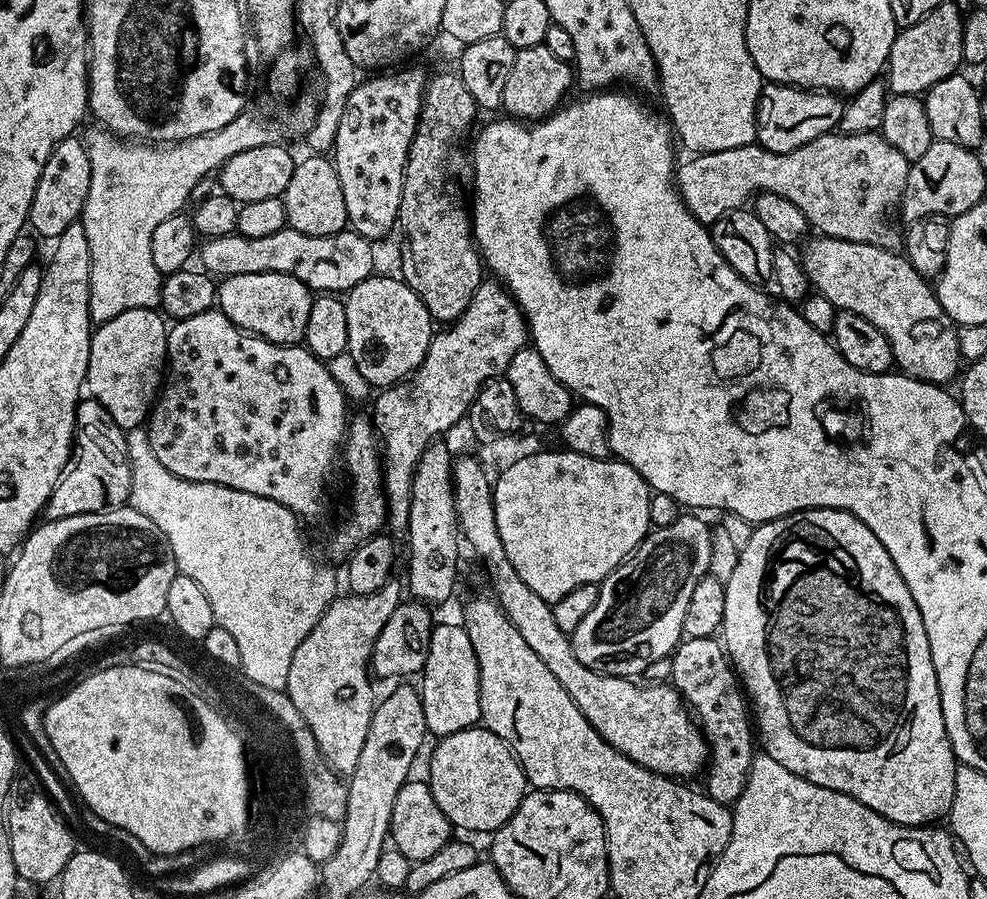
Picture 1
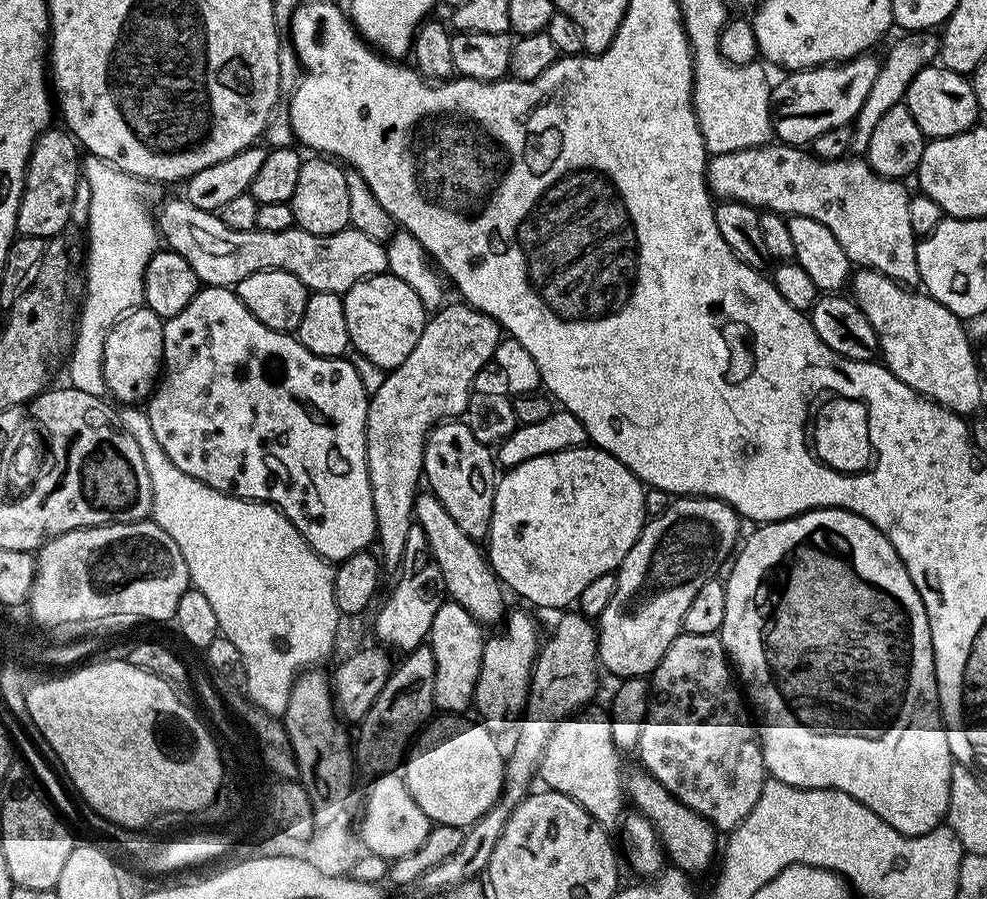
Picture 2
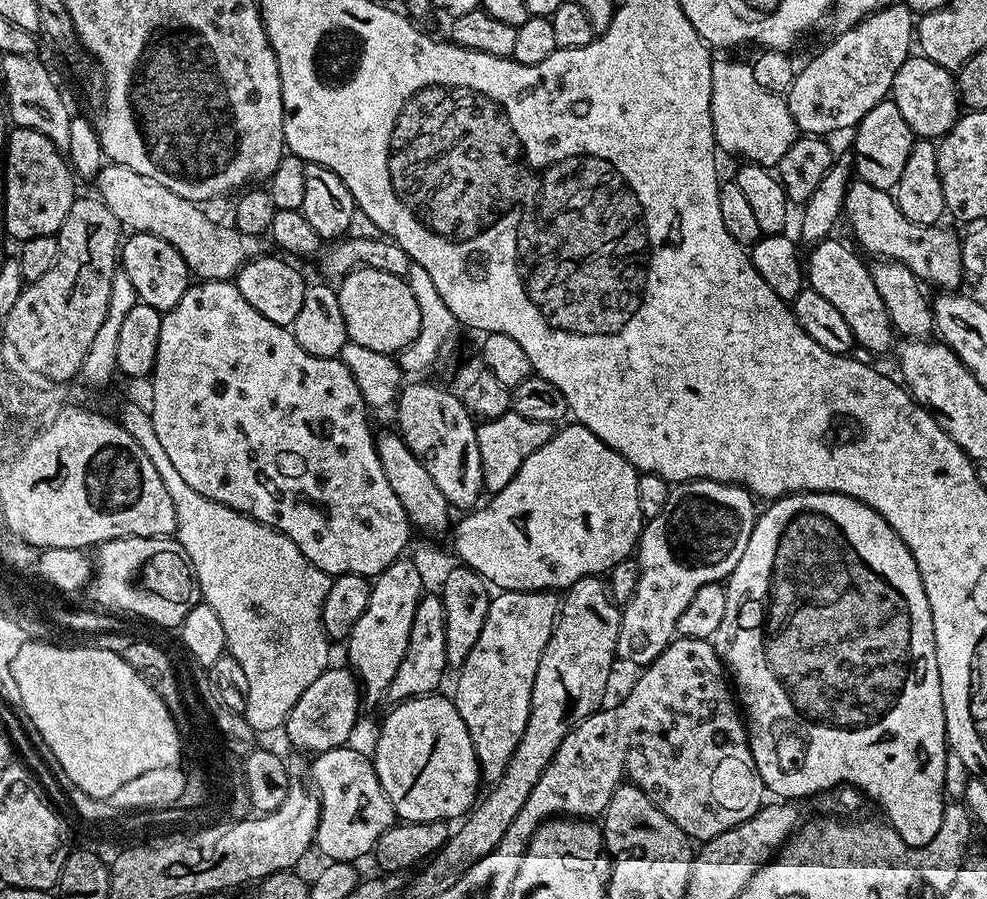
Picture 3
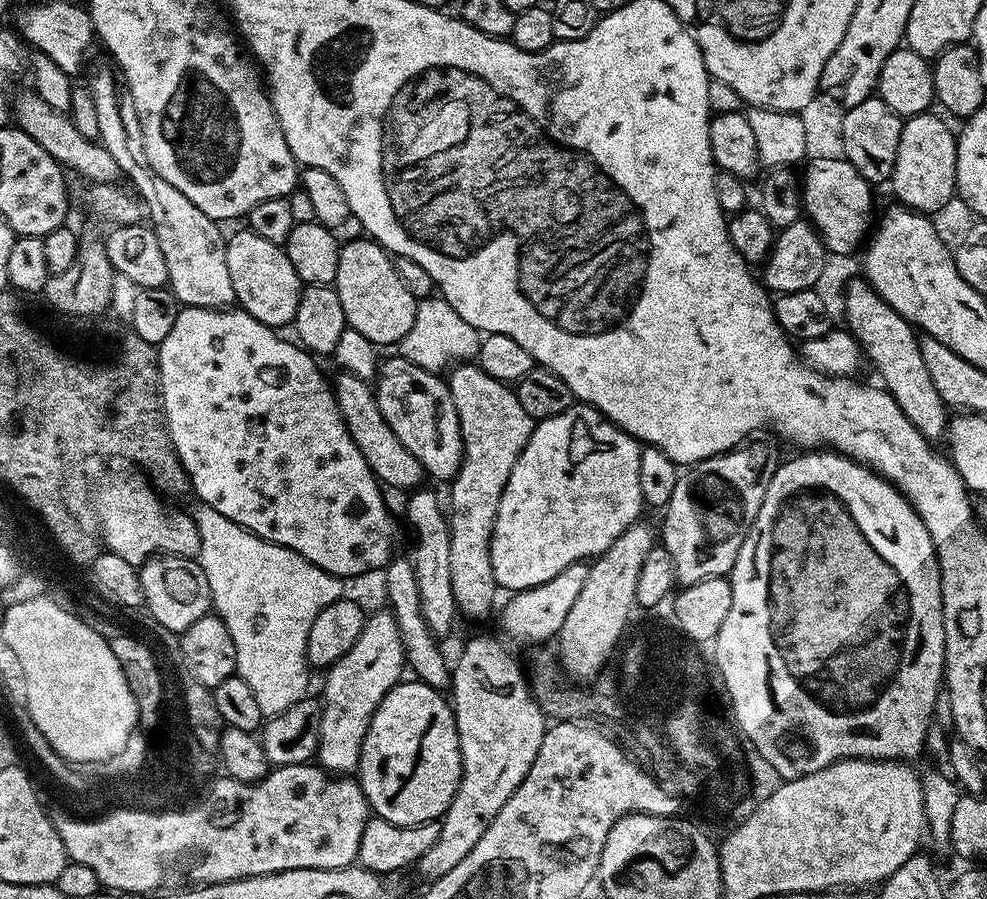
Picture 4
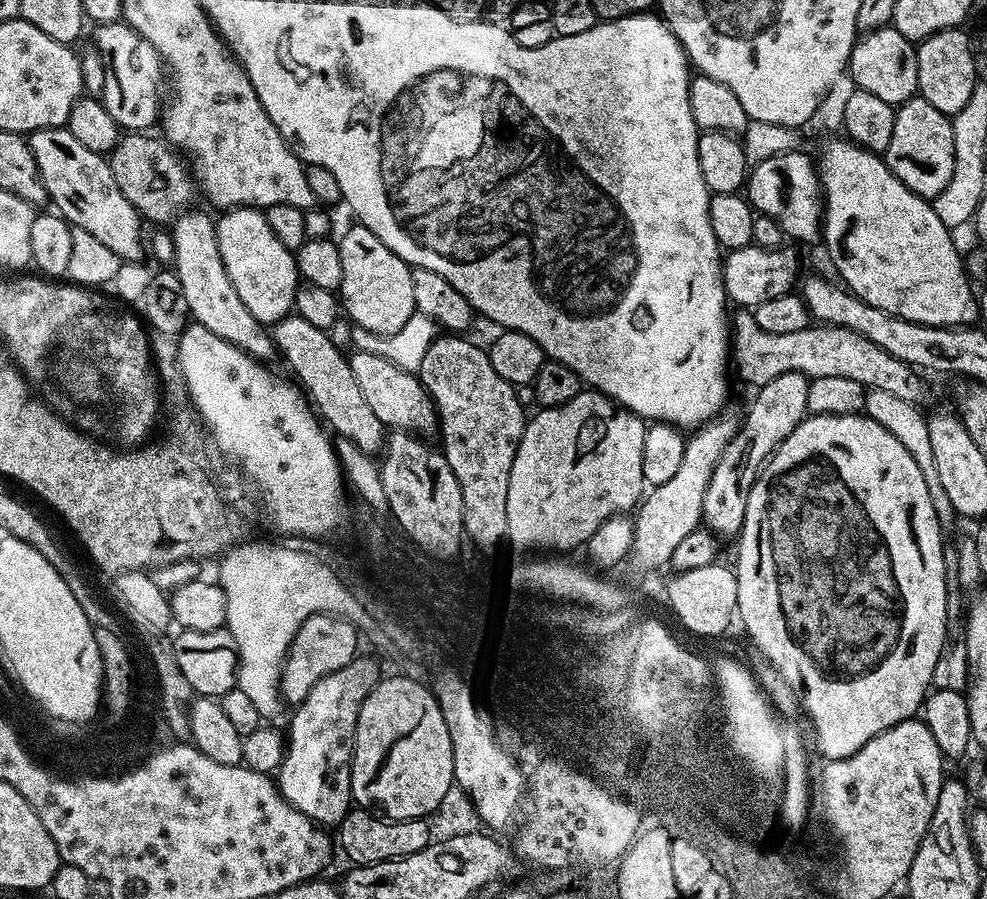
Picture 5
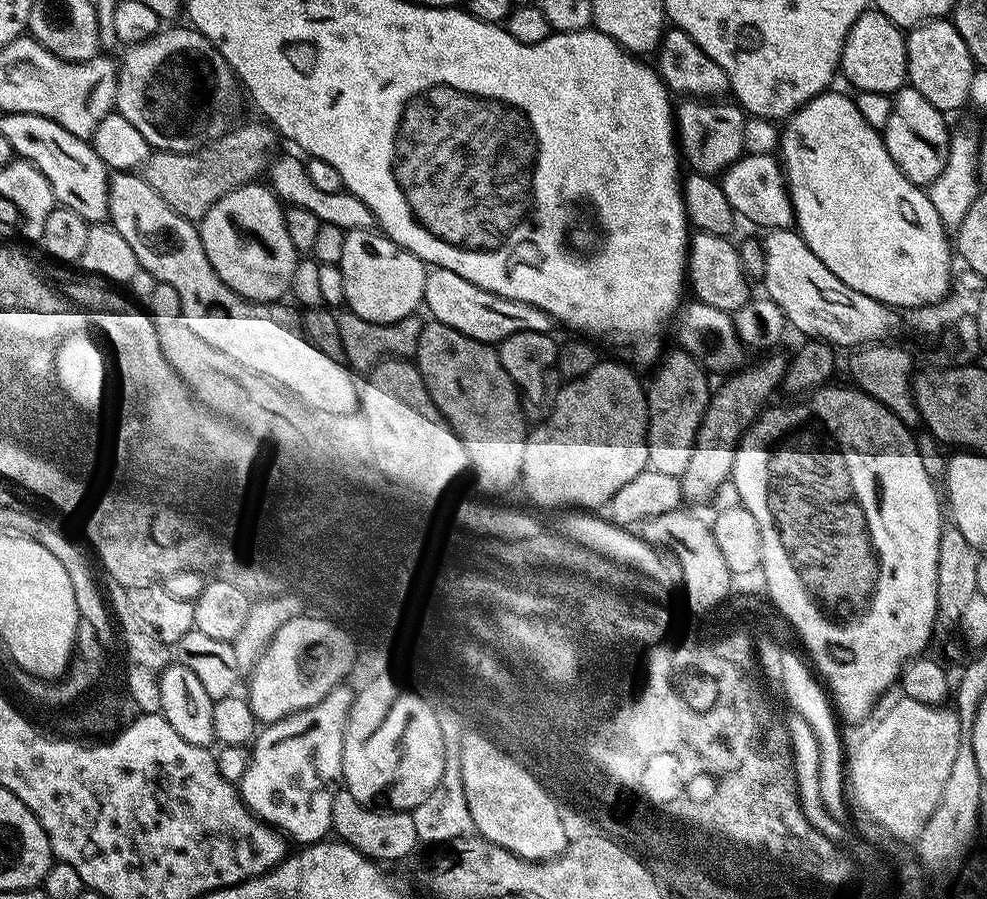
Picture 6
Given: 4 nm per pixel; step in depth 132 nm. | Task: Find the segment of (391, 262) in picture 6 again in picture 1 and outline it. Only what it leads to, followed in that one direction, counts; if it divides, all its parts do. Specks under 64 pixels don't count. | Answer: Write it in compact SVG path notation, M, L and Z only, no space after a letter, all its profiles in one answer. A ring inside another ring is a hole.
M367 276L347 292L344 300L347 352L353 356L362 377L376 390L386 389L409 376L422 358L426 358L426 350L434 335L432 315L418 294L414 294L403 279L393 276Z

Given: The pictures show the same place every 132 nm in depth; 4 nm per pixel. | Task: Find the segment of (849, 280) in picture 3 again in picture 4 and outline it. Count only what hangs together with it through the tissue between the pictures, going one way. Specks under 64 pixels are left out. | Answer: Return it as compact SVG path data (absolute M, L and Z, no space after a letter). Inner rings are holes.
M863 278L849 281L845 290L845 312L842 317L847 331L860 344L863 359L876 367L879 383L898 402L902 414L910 418L927 440L936 442L945 435L950 419L949 409L934 390L934 382L922 363L922 350L918 332L902 314L898 314Z

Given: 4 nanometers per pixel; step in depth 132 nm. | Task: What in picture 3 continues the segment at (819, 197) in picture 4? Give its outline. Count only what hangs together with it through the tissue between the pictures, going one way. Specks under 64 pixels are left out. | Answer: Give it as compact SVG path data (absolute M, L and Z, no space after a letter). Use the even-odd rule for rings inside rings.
M858 178L853 179L845 194L842 216L845 221L848 219L848 228L857 240L855 243L865 253L873 252L873 257L896 260L909 268L921 282L928 283L929 280L930 283L937 284L940 290L959 289L956 287L962 279L962 269L961 241L957 233L947 232L944 226L910 222L910 218L906 218L902 210L898 210L892 192L883 192L878 190L878 186L870 186Z

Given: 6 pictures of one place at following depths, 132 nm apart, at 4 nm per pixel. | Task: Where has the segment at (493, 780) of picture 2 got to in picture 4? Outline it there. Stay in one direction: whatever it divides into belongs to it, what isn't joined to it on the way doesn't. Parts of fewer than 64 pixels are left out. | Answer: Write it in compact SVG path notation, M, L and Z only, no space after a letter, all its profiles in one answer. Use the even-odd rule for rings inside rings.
M416 678L407 682L396 684L390 690L390 694L386 694L386 698L382 698L382 702L378 706L378 710L374 710L370 726L366 730L366 738L362 746L362 754L360 755L360 767L358 769L358 783L364 792L364 796L368 799L369 809L379 819L386 822L394 822L398 826L414 826L415 824L425 824L431 820L440 820L444 811L450 806L450 802L454 798L454 794L458 790L458 782L460 781L460 743L458 742L458 730L456 729L456 718L452 711L451 703L447 699L444 700L437 689L430 685L421 683Z

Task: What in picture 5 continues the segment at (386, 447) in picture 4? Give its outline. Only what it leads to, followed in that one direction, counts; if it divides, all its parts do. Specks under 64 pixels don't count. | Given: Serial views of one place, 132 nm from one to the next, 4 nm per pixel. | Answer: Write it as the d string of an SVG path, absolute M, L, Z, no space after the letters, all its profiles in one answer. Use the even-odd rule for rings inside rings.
M292 314L275 325L274 343L279 355L288 359L293 374L297 376L295 379L310 397L315 411L323 417L333 433L337 432L335 435L339 439L349 439L358 450L369 454L376 454L379 448L381 451L385 447L386 427L370 410L365 395L358 388L349 357L334 344L325 329L310 326L310 322Z

